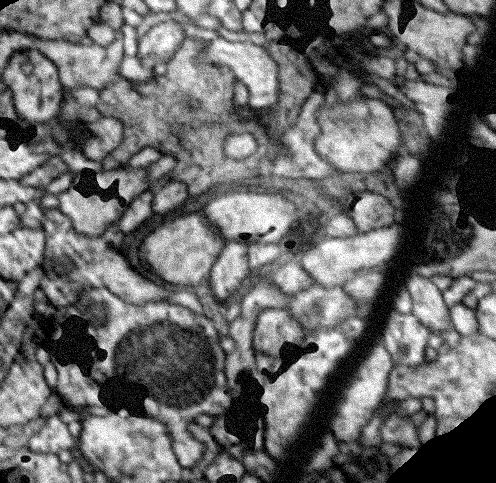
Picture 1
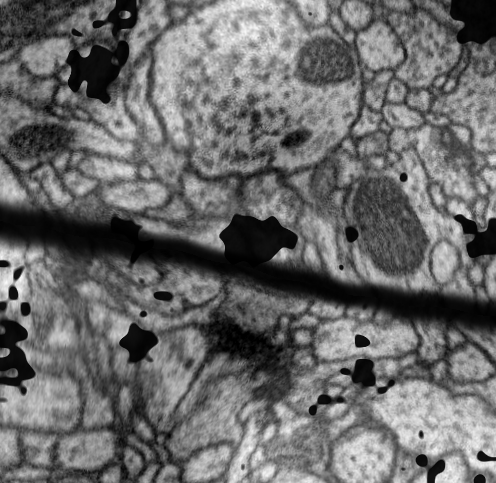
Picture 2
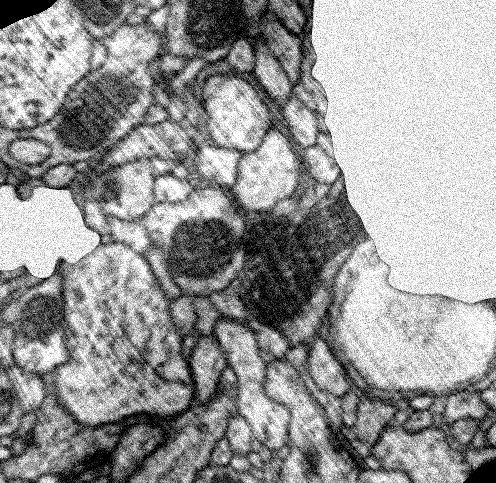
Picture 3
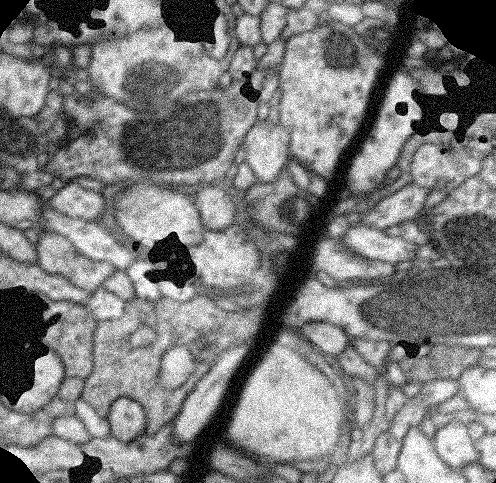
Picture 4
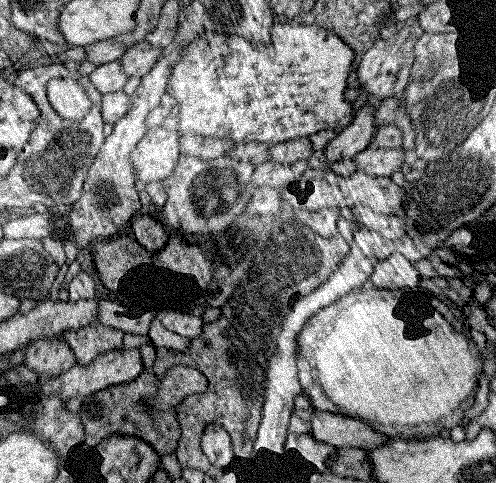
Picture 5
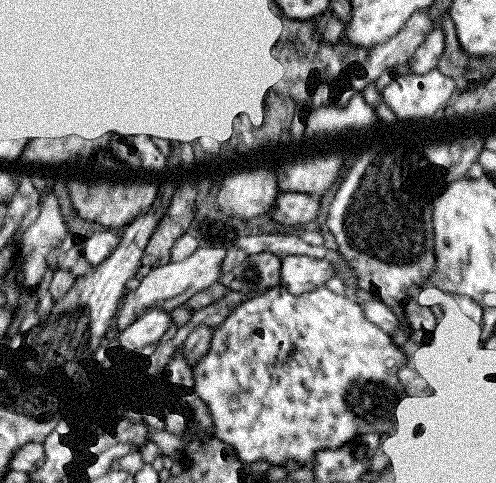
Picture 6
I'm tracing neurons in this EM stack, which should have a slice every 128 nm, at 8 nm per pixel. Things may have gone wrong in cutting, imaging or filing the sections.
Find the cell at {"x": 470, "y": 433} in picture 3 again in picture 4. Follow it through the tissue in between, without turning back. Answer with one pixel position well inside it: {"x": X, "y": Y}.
{"x": 396, "y": 482}

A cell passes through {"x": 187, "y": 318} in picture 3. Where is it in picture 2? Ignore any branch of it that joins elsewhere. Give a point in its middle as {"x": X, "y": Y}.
{"x": 138, "y": 89}

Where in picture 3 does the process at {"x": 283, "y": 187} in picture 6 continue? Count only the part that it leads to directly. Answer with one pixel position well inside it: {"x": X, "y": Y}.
{"x": 238, "y": 115}

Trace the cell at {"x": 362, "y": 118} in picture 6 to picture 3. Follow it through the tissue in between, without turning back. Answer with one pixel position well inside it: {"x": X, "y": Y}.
{"x": 286, "y": 47}

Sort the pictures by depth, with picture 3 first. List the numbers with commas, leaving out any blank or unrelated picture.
3, 5, 4, 6, 1, 2

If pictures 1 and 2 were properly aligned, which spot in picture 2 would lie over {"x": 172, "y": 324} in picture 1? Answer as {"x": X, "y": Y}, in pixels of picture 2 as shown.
{"x": 369, "y": 267}

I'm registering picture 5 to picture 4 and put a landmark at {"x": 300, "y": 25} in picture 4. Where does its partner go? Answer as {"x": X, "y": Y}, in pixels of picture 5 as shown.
{"x": 158, "y": 43}

